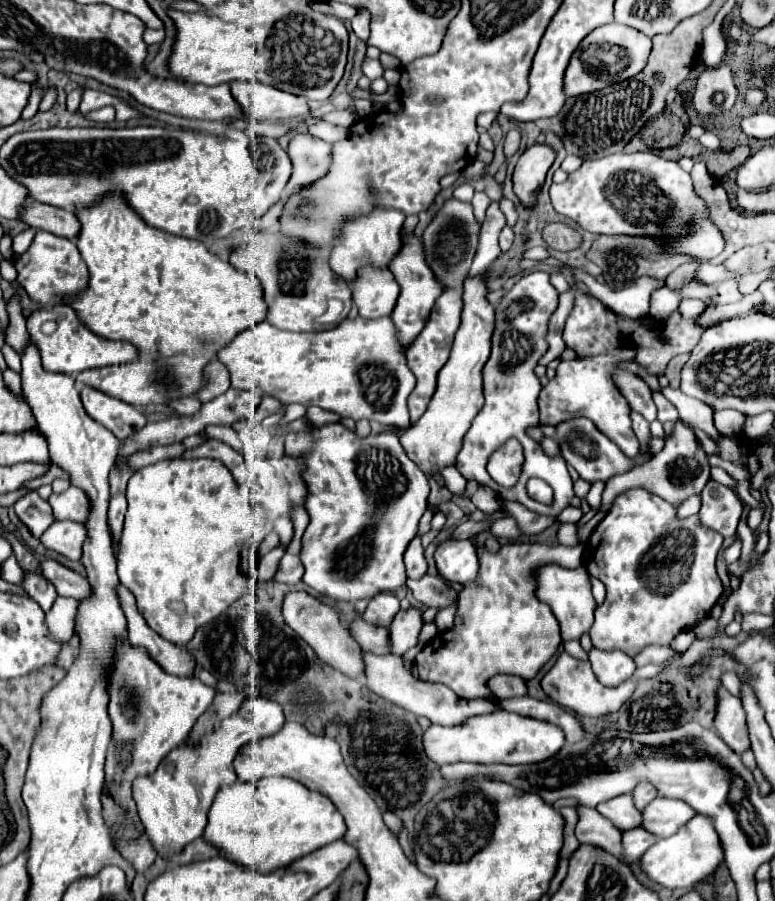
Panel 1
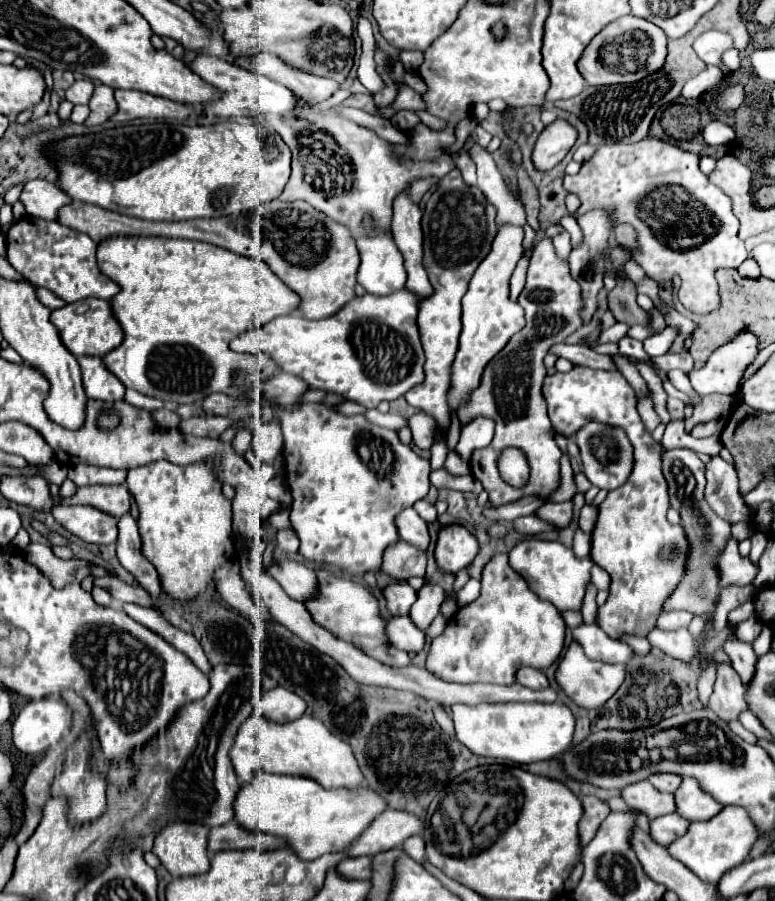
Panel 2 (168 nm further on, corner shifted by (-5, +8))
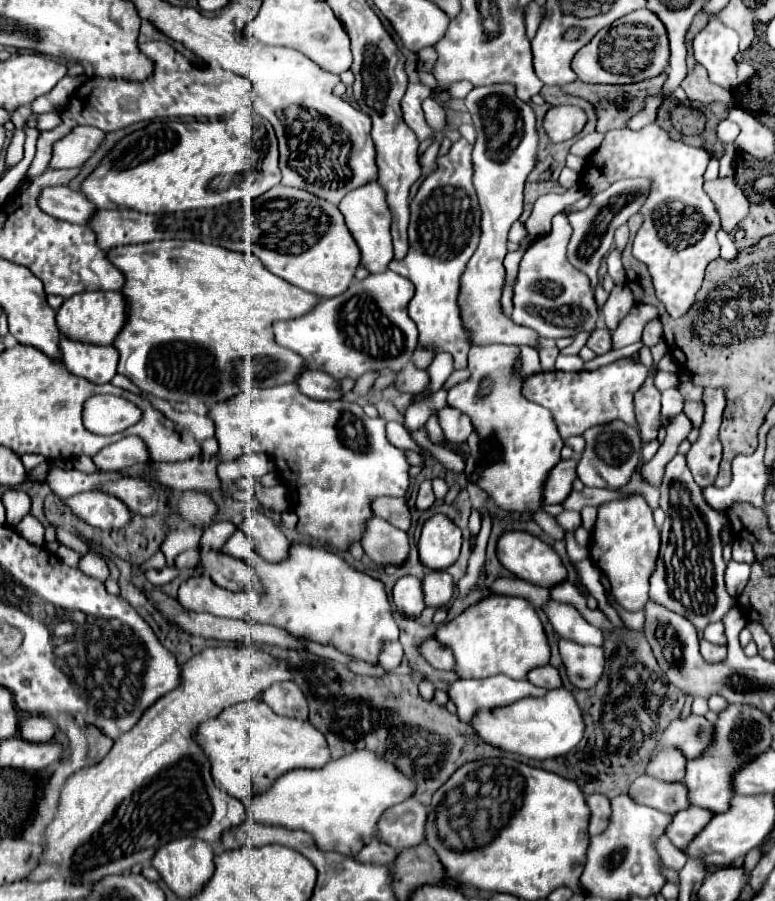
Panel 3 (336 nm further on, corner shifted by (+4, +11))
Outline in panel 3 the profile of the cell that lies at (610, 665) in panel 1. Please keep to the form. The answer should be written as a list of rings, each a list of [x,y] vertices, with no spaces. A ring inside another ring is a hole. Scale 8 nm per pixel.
[[[548,601],[544,605],[544,613],[548,615],[554,631],[562,639],[570,639],[570,641],[576,641],[582,645],[604,647],[602,631],[598,631],[598,627],[592,627],[590,623],[586,623],[586,619],[574,607],[568,607],[566,603],[558,603],[558,601]]]

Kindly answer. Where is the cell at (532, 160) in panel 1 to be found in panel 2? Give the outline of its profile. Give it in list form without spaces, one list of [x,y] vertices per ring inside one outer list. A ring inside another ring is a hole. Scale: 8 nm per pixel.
[[[557,118],[555,122],[547,124],[545,130],[539,134],[539,140],[533,150],[533,164],[537,170],[549,170],[555,164],[559,164],[571,146],[577,142],[577,128],[567,122]]]

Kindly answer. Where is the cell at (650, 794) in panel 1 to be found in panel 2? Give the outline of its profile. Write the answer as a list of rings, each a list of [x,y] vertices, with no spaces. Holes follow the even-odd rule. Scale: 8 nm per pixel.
[[[663,772],[651,774],[651,778],[649,778],[649,782],[661,792],[675,792],[679,788],[681,780],[683,778],[679,774],[663,774]]]

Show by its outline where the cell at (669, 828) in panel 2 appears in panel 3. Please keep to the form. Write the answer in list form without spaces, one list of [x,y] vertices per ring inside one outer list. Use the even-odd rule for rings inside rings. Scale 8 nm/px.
[[[688,807],[684,811],[678,811],[670,825],[666,827],[666,837],[678,847],[684,849],[686,843],[710,821],[710,811],[702,811],[702,807]]]

